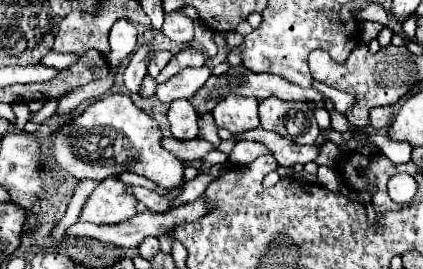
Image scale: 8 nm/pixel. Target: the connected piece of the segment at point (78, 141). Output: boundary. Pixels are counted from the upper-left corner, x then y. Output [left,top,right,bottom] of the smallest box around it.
[48,94,184,188]

